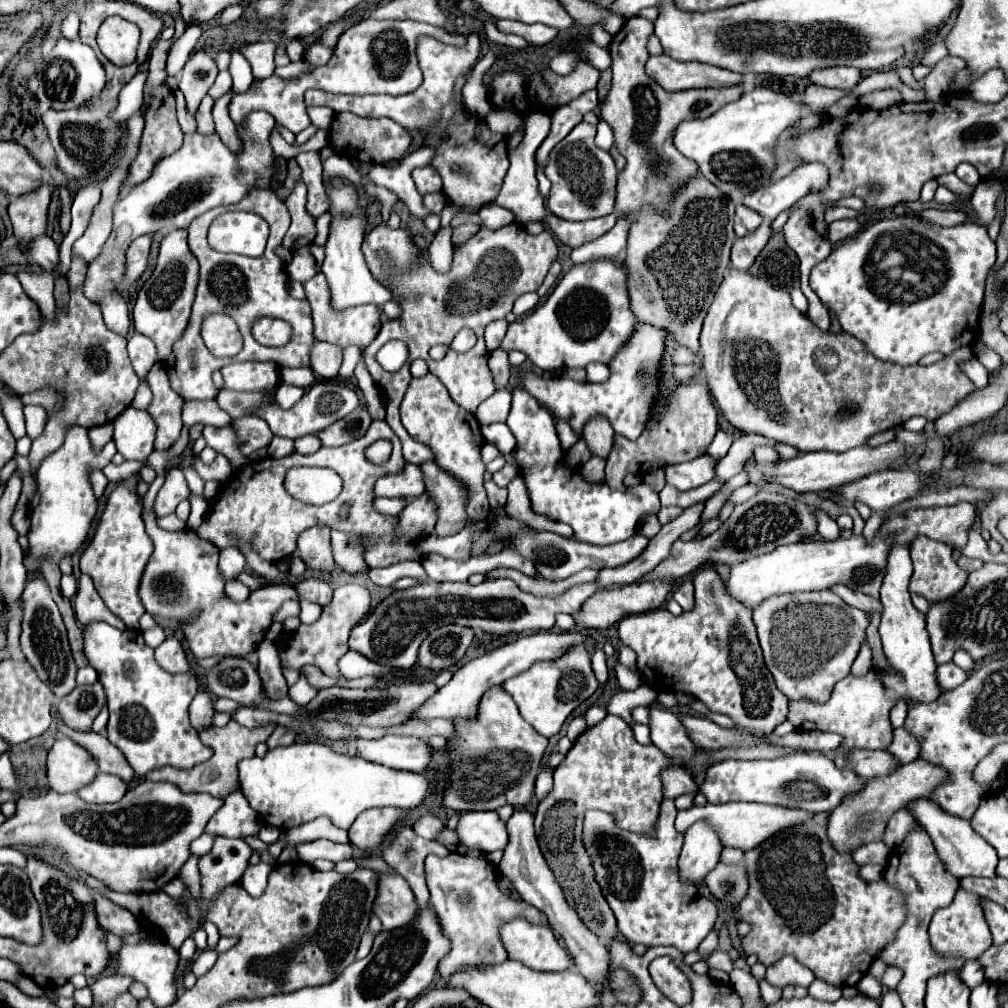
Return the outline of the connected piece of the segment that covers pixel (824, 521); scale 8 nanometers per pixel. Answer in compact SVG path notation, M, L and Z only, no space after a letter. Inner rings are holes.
M817 511L815 515L818 520L818 533L826 540L836 540L839 538L841 530L833 518L825 511Z

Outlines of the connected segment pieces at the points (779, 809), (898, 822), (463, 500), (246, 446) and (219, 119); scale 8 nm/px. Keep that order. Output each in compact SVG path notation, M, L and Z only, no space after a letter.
M727 802L727 804L705 804L705 806L693 806L689 810L681 810L677 812L675 828L679 832L687 832L691 824L695 824L699 818L705 818L719 832L725 846L751 850L763 844L767 838L783 832L785 828L811 822L813 816L815 814L811 812L797 810L797 808L785 808L785 806L769 806L769 804L757 804L757 802Z
M891 816L891 820L887 822L887 830L883 836L883 842L893 848L899 842L905 840L905 836L915 828L915 822L911 816Z
M425 462L421 466L425 476L425 486L431 498L437 504L439 520L435 526L437 536L457 534L467 522L467 498L469 492L461 480L453 478L445 470L441 470L435 462Z
M243 416L243 418L235 420L233 426L237 430L241 452L245 456L249 456L261 448L267 448L271 438L273 438L273 432L267 426L267 422L263 418L257 418L257 416Z
M233 92L225 94L223 98L219 98L219 100L215 102L213 118L215 118L215 126L217 126L217 134L219 134L221 142L223 142L229 150L233 150L235 154L239 154L239 152L243 150L243 142L241 142L241 138L239 138L239 134L237 134L237 130L235 130L235 124L233 124L231 118L229 118L229 110L227 110L227 106L229 106L229 102L231 102L231 96L233 96Z

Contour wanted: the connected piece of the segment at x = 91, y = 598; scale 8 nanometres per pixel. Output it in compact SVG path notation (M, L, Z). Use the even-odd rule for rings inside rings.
M87 574L81 576L79 580L79 590L73 598L73 608L75 608L75 616L77 616L77 622L81 622L83 626L91 624L91 622L99 622L99 620L105 620L107 624L123 630L125 624L121 618L117 618L107 606L105 602L101 600L101 596L97 594L91 578Z

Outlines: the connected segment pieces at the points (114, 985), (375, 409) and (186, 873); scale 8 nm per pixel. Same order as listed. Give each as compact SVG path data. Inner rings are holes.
M99 976L93 984L93 998L95 1004L107 1004L113 1002L113 998L117 998L119 994L127 992L127 988L133 984L135 980L131 980L131 976Z
M363 360L355 368L355 378L359 382L359 388L365 394L365 404L369 408L369 414L373 418L385 418L385 400L383 400L383 394L379 392L377 384L373 382L373 378L367 374L367 368L365 368Z
M191 856L179 870L179 880L183 880L183 884L187 886L189 894L197 896L201 886L199 886L199 868L197 868L197 858Z

